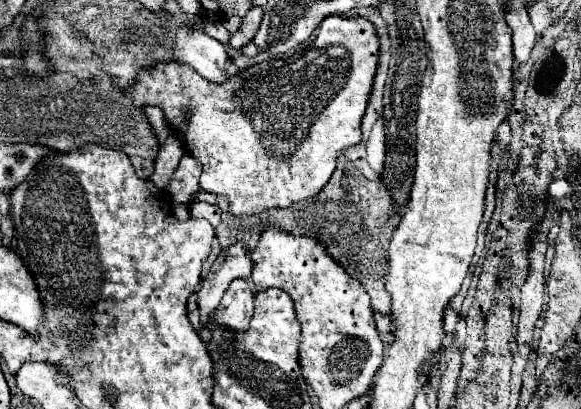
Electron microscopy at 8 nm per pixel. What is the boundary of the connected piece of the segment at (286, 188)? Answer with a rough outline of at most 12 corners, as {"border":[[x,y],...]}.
{"border":[[378,38],[314,42],[210,82],[140,68],[234,216],[316,196],[360,142]]}

